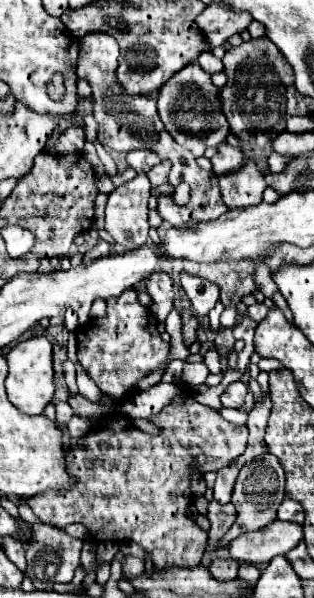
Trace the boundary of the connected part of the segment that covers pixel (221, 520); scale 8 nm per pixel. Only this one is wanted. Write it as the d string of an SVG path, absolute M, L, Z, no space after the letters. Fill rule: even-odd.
M210 501L207 517L210 519L210 531L208 531L206 553L216 551L216 547L220 545L220 539L228 533L228 529L236 521L236 509L232 503L220 505L218 501Z

